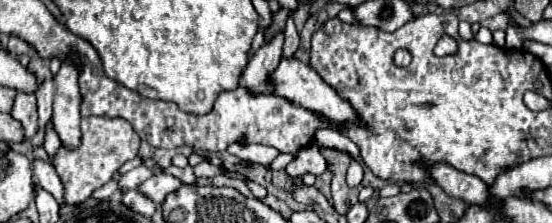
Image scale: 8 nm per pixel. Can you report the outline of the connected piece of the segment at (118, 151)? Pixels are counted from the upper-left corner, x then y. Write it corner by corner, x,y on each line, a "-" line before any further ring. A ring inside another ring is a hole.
83,117
81,119
81,147
75,151
59,149
57,155
51,159
53,167
57,169
59,177
65,185
65,203
81,203
91,197
95,189
111,181
111,177
117,173
117,169
125,163
137,157
139,153
139,135
127,123
125,119
105,119
105,117

